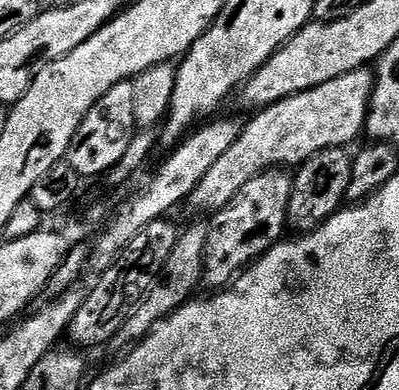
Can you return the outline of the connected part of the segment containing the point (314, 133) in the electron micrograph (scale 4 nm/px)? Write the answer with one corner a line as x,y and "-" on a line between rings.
369,67
358,68
348,74
340,74
332,82
324,82
324,86
316,86
312,90
304,90
300,94
292,94
272,106
261,109
249,121
245,121
240,138
226,151
204,178
200,178
200,186
190,195
189,207
194,207
198,212
214,214
219,208
228,206
232,198
244,186
244,182
252,182
256,174
267,172
269,168
283,166
301,166
305,160
313,158
317,152
325,148
341,148
350,146
350,143
359,135
363,135
366,126
366,113
370,110
370,95
374,89
374,72

